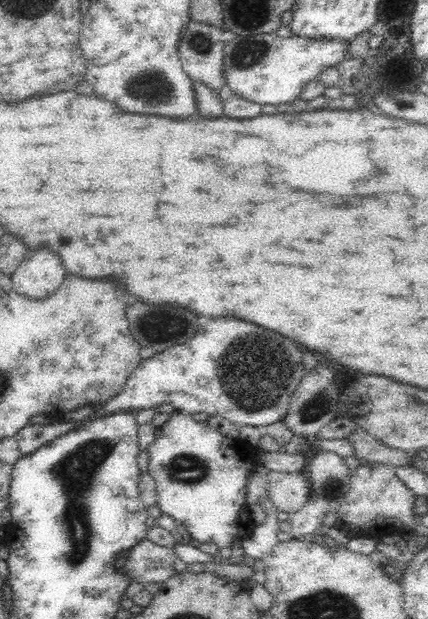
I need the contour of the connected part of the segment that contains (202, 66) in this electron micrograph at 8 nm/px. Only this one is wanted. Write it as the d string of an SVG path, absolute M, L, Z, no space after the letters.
M190 19L182 31L180 42L177 44L180 62L188 76L192 77L194 81L200 80L219 94L225 85L225 80L223 80L223 48L233 36L234 34L226 28Z

